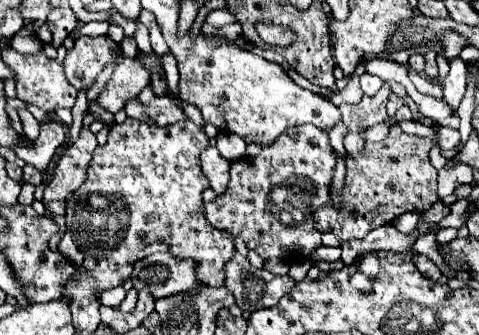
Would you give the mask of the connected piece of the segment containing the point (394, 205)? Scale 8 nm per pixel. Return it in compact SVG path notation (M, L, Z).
M391 127L391 133L381 143L367 143L363 153L347 155L347 177L345 195L341 207L323 205L313 215L315 227L335 237L361 239L375 227L391 223L397 215L409 209L429 209L437 203L437 171L429 163L429 139L413 137L401 131L401 127Z

